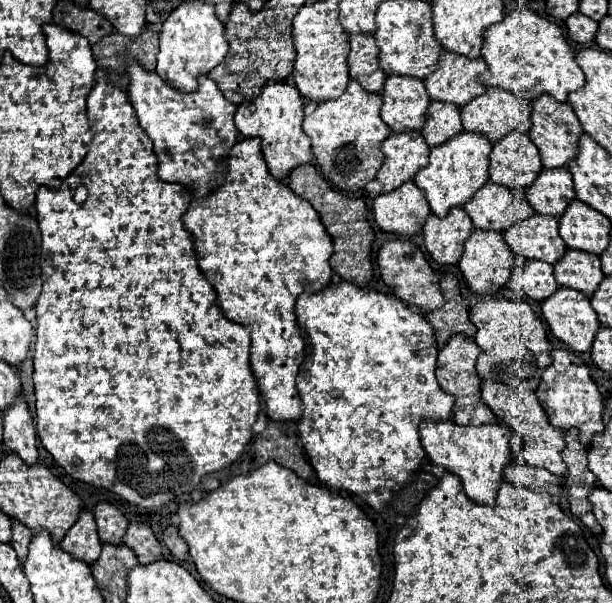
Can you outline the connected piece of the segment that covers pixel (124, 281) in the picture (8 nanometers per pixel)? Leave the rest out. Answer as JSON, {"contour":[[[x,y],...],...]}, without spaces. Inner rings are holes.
{"contour":[[[104,69],[96,70],[96,85],[88,95],[88,119],[92,123],[94,139],[86,159],[66,179],[64,189],[52,191],[40,187],[36,193],[36,221],[42,231],[44,255],[44,287],[36,305],[36,353],[34,353],[34,393],[36,393],[36,429],[44,449],[56,463],[74,479],[92,487],[102,487],[126,503],[146,511],[160,509],[178,495],[190,493],[204,475],[230,467],[252,439],[252,423],[258,417],[258,387],[250,369],[250,331],[226,319],[216,305],[216,293],[198,269],[198,255],[194,251],[192,235],[184,229],[184,215],[190,207],[192,193],[180,183],[162,183],[156,175],[158,159],[152,151],[152,141],[138,125],[136,113],[128,101],[128,93],[104,79]],[[78,185],[88,189],[88,199],[78,205],[72,197]]]}

